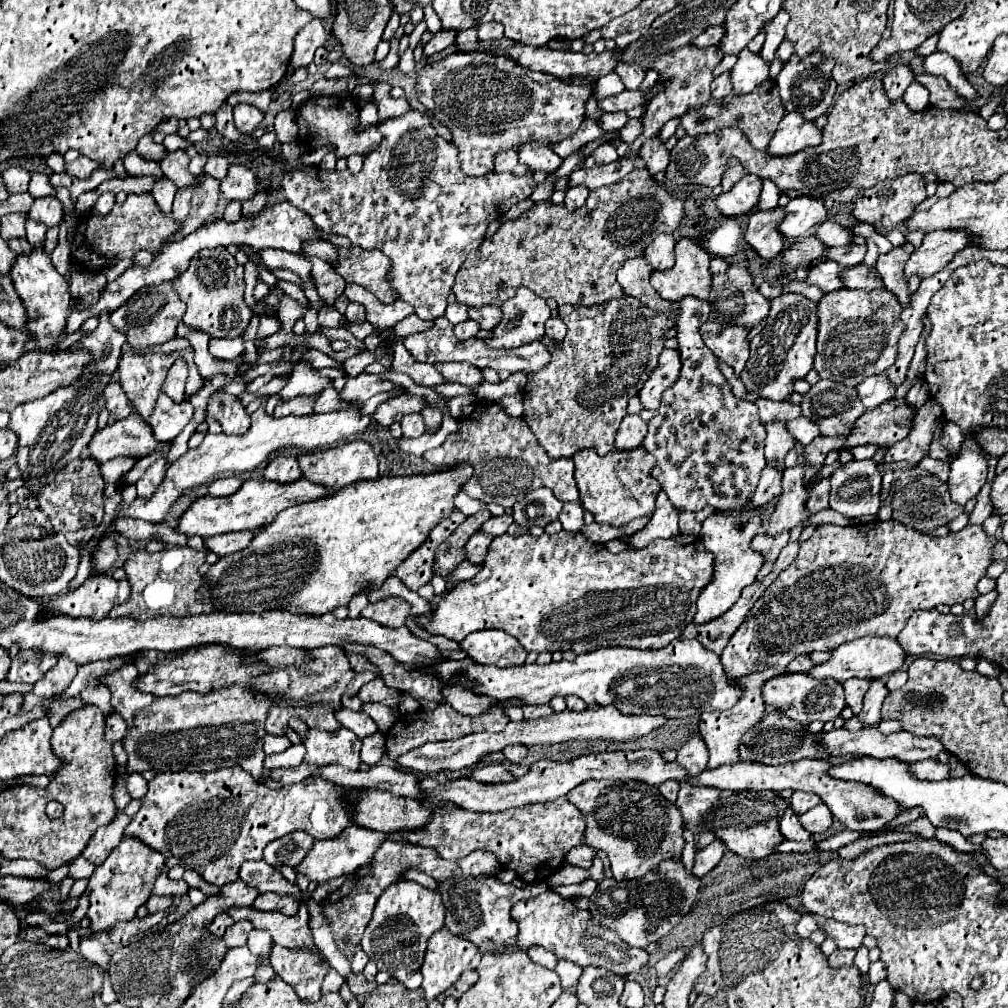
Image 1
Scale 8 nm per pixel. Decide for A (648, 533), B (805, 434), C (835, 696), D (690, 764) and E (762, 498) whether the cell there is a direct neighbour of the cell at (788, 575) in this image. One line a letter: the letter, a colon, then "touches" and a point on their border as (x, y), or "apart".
A: apart
B: apart
C: touches (764, 683)
D: touches (705, 748)
E: apart

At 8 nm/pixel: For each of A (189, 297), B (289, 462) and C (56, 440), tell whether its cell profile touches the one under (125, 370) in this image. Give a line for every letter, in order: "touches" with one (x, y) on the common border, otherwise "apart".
A: apart
B: apart
C: touches (117, 367)

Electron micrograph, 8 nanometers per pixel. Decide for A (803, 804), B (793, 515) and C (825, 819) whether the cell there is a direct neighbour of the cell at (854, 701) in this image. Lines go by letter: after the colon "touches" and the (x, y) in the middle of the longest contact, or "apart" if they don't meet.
A: apart
B: apart
C: apart

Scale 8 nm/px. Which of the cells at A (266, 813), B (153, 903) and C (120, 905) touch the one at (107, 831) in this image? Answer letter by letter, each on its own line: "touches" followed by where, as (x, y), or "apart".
A: touches (127, 827)
B: apart
C: touches (110, 852)

